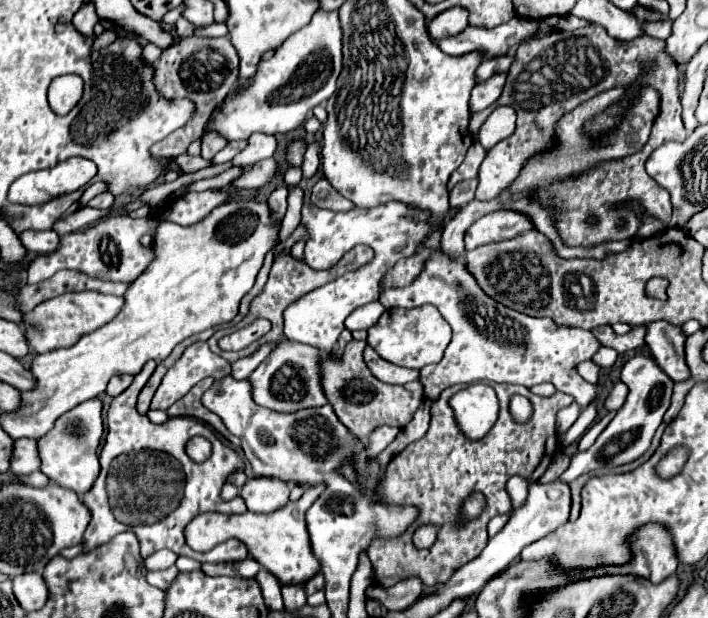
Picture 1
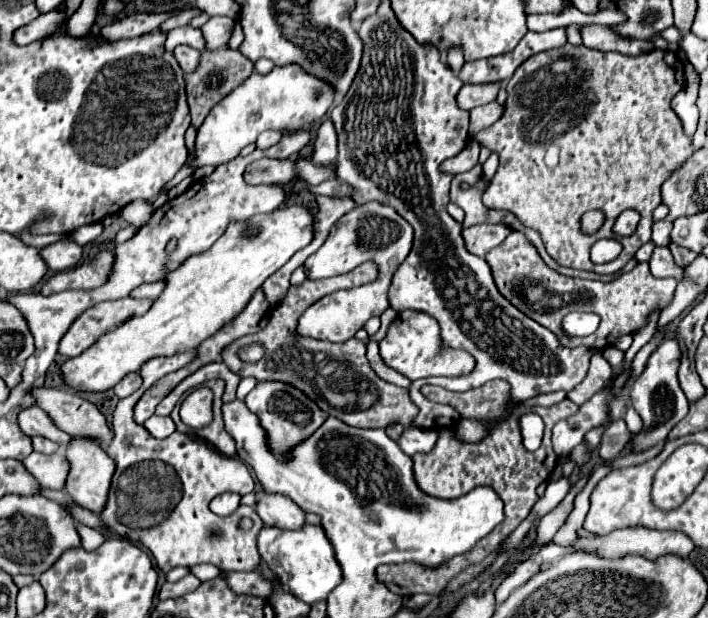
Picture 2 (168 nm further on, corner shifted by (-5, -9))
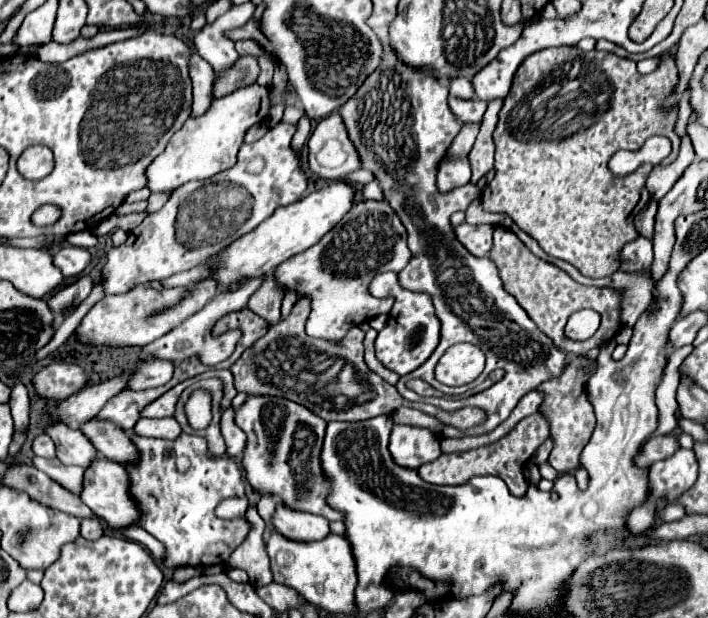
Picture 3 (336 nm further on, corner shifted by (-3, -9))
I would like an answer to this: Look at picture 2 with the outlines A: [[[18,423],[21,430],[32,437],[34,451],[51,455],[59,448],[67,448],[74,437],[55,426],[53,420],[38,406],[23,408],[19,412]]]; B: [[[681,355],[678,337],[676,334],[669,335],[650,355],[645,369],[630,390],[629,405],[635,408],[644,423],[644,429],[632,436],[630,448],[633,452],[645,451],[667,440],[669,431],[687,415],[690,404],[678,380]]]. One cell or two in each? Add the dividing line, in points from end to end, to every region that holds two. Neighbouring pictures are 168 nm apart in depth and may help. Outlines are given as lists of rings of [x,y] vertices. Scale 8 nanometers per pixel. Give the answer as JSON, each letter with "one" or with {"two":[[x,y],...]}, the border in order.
{"A":{"two":[[32,437],[39,435],[48,438],[60,447]]},"B":"one"}

